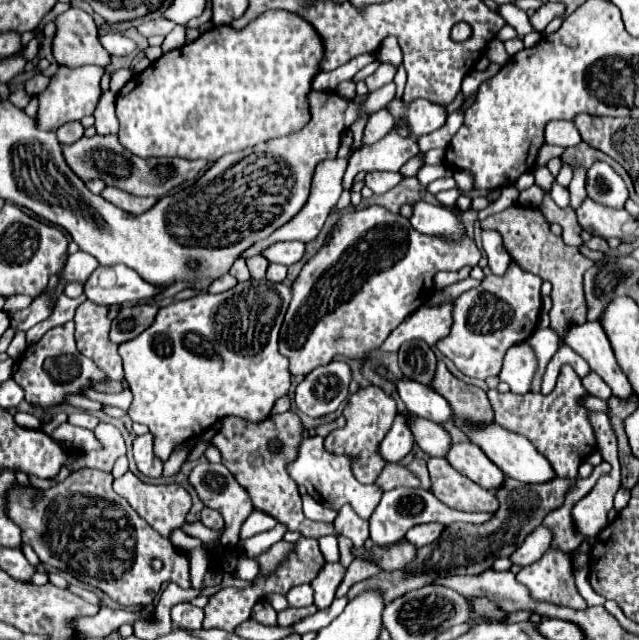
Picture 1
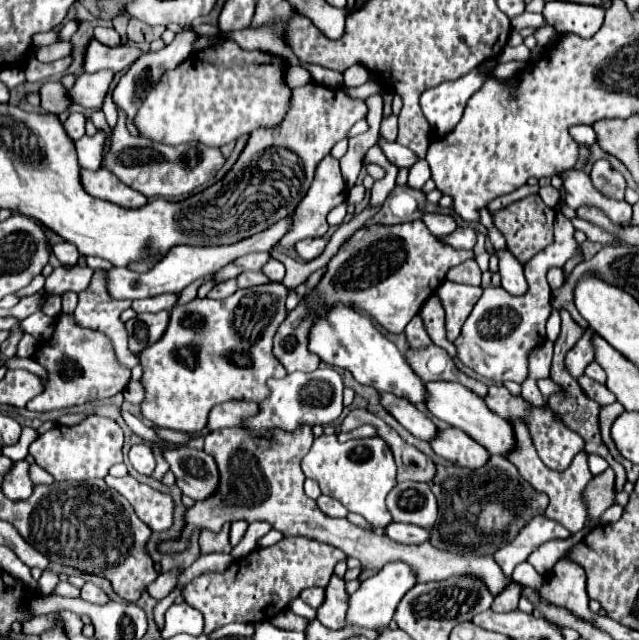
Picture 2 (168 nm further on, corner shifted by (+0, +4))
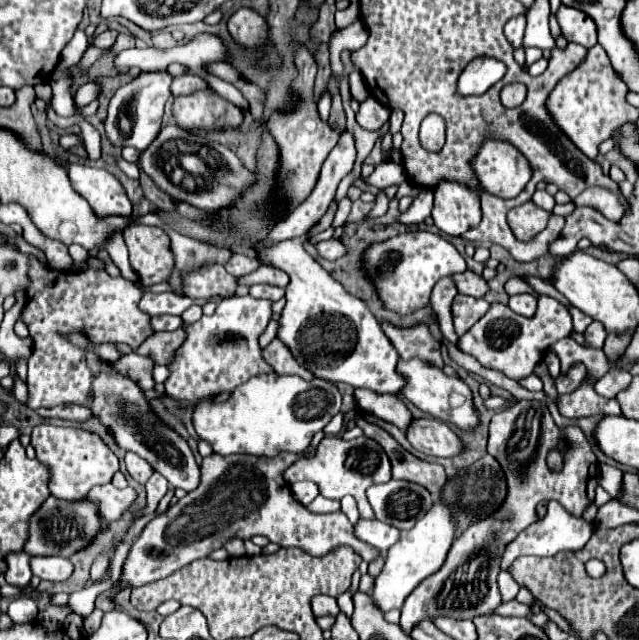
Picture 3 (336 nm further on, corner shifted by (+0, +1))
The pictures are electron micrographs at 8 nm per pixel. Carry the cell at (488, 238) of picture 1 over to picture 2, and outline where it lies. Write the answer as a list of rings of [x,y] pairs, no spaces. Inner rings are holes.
[[[497,252],[499,256],[499,274],[501,274],[501,286],[511,294],[511,296],[523,296],[527,292],[527,280],[523,274],[523,264],[515,260],[511,252]]]

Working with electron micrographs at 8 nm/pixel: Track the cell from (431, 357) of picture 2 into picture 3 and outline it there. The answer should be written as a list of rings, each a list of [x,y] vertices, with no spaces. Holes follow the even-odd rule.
[[[383,323],[381,325],[385,335],[389,337],[389,341],[393,343],[393,347],[397,349],[399,357],[401,359],[421,359],[421,361],[427,361],[429,365],[435,365],[439,367],[445,375],[457,375],[455,369],[447,367],[443,363],[443,357],[441,357],[441,343],[437,339],[431,337],[427,325],[417,325],[417,327],[411,327],[411,329],[397,329],[393,325],[387,325]]]

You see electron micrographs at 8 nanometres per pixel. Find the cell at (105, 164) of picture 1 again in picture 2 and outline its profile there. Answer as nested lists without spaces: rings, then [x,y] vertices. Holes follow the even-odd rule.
[[[119,112],[117,128],[113,130],[113,144],[111,152],[105,156],[105,168],[117,174],[121,182],[131,186],[133,190],[161,198],[175,198],[175,196],[191,196],[199,192],[225,164],[225,158],[219,148],[203,148],[203,144],[179,144],[167,146],[147,138],[135,138],[127,132],[126,116]]]

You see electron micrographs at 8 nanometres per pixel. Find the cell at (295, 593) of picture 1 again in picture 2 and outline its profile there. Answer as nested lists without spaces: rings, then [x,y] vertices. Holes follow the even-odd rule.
[[[307,588],[303,594],[301,594],[301,600],[307,602],[309,606],[313,608],[319,608],[325,600],[325,590],[323,588]]]

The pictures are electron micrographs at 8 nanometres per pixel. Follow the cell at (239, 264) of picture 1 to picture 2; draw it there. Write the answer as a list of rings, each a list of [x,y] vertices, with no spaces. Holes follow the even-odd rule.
[[[243,272],[237,276],[237,286],[239,288],[253,288],[259,284],[267,284],[269,278],[263,272]]]

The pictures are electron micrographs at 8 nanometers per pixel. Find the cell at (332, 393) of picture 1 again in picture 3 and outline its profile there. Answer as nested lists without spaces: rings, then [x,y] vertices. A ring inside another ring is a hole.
[[[257,375],[251,377],[225,403],[201,403],[193,411],[193,425],[201,439],[209,441],[219,455],[251,453],[275,457],[283,451],[303,451],[313,435],[321,431],[341,409],[339,389],[325,381],[305,381],[299,375]]]

